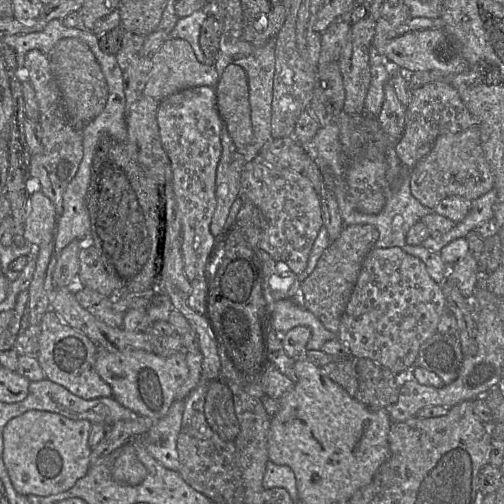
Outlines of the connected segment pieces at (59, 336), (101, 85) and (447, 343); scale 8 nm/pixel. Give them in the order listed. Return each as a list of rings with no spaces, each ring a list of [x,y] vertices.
[[[52,310],[42,316],[36,359],[44,378],[66,388],[73,395],[90,400],[112,397],[110,386],[105,383],[95,369],[96,345],[85,335],[73,329]]]
[[[77,38],[59,40],[48,55],[66,117],[74,128],[82,130],[102,111],[107,101],[108,87],[101,67],[88,45]]]
[[[437,332],[420,346],[414,367],[435,373],[444,385],[448,385],[457,378],[463,358],[458,333]]]

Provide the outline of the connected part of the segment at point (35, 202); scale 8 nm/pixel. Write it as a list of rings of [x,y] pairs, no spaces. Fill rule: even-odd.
[[[41,192],[29,194],[25,205],[23,237],[27,243],[37,248],[42,243],[53,240],[57,214],[51,201]]]

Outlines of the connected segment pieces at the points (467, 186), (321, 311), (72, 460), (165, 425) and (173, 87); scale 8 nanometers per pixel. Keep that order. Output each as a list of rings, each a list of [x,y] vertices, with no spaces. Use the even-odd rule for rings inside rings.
[[[477,126],[457,134],[438,137],[431,151],[414,167],[410,175],[411,194],[425,207],[435,209],[438,203],[452,196],[477,200],[494,188],[494,176],[487,162],[481,142],[481,133]]]
[[[373,225],[344,226],[339,237],[328,246],[318,260],[314,271],[301,282],[299,292],[301,304],[314,314],[327,330],[337,334],[341,317],[358,279],[363,261],[375,248],[378,238],[379,232]]]
[[[30,410],[11,419],[3,430],[3,461],[14,489],[25,496],[49,496],[70,489],[90,466],[90,428],[88,420],[73,420],[48,411]]]
[[[174,400],[167,413],[143,435],[137,436],[147,452],[167,469],[178,470],[176,441],[181,428],[184,400]]]
[[[168,39],[152,56],[152,67],[143,89],[143,95],[161,101],[169,95],[191,87],[209,86],[215,88],[218,73],[212,64],[201,63],[190,44],[183,39]]]

